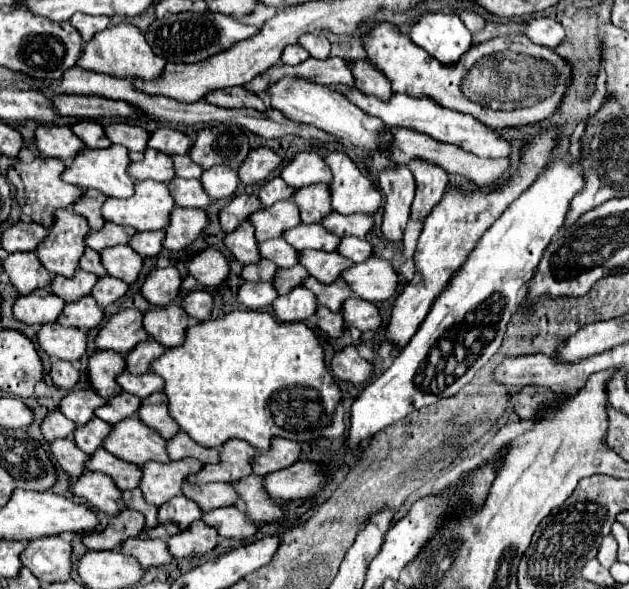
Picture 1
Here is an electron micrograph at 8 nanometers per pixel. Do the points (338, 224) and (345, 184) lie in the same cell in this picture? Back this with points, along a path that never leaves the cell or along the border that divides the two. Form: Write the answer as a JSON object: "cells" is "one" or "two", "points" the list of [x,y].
{"cells":"two","points":[[332,212],[342,213],[345,215],[350,215],[353,213],[364,213],[373,216]]}

